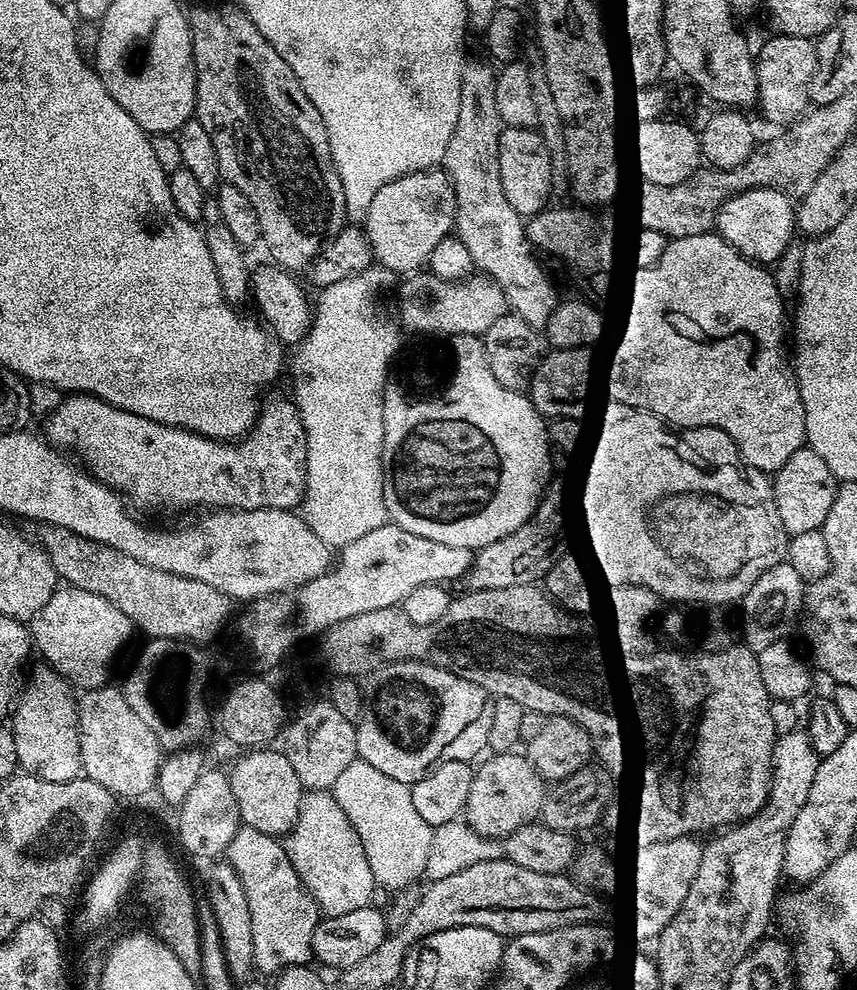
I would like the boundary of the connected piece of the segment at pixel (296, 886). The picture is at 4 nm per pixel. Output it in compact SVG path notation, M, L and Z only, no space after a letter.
M241 826L234 838L230 838L226 859L238 874L246 896L255 967L276 974L293 964L307 965L310 960L310 937L316 928L318 909L305 892L277 837Z

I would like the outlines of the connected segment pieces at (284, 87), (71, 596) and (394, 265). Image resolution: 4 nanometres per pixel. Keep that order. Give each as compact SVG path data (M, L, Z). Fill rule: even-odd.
M239 7L196 8L187 13L187 18L192 36L192 64L196 68L194 119L202 122L210 142L214 142L220 180L242 190L258 220L260 240L277 265L285 269L307 265L321 251L328 232L328 188L312 149L312 139L316 132L318 136L320 124L318 110L306 98L286 62L264 41Z
M71 586L53 592L30 621L30 640L35 651L37 648L44 655L43 663L73 685L81 684L84 690L99 688L107 681L104 679L108 676L108 667L131 632L134 625L122 610L98 594Z
M431 171L412 172L386 182L374 194L363 213L362 231L371 255L379 267L389 273L408 274L425 263L433 244L446 236L440 221L440 184Z

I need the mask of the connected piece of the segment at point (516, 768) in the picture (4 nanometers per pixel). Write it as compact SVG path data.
M492 754L480 769L471 773L468 796L462 809L462 820L478 835L502 838L518 826L529 823L537 811L542 795L541 777L523 755Z

